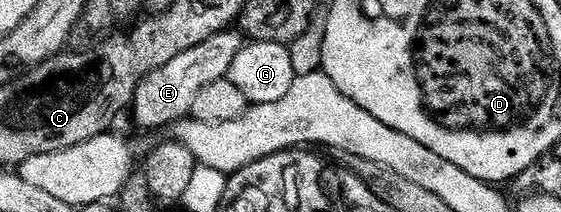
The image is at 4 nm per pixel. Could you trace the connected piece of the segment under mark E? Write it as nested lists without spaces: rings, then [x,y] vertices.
[[[229,30],[206,38],[202,46],[194,46],[194,50],[186,50],[186,54],[178,54],[178,58],[166,62],[166,66],[148,73],[146,79],[136,88],[136,96],[130,105],[130,112],[136,115],[137,122],[144,128],[167,129],[177,120],[185,119],[191,113],[194,98],[198,98],[198,93],[204,87],[210,86],[210,82],[218,82],[227,77],[241,47],[241,33]]]

